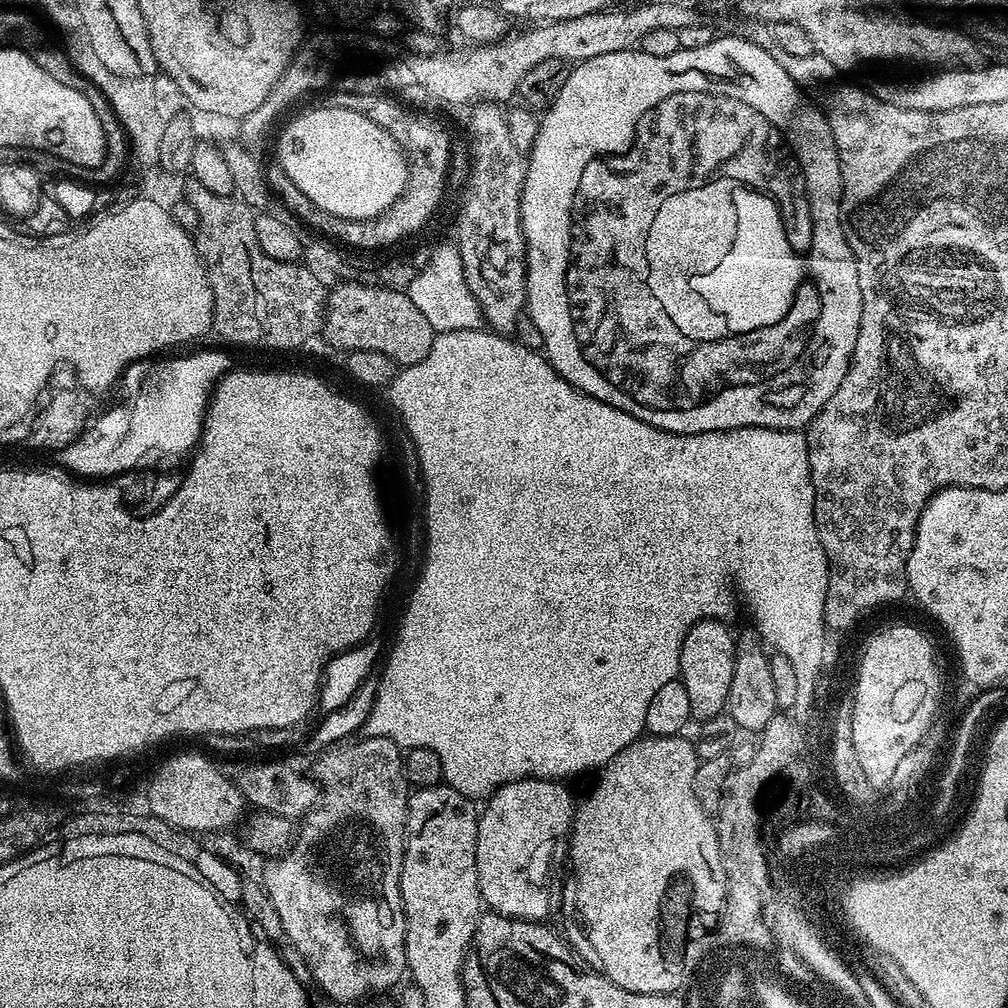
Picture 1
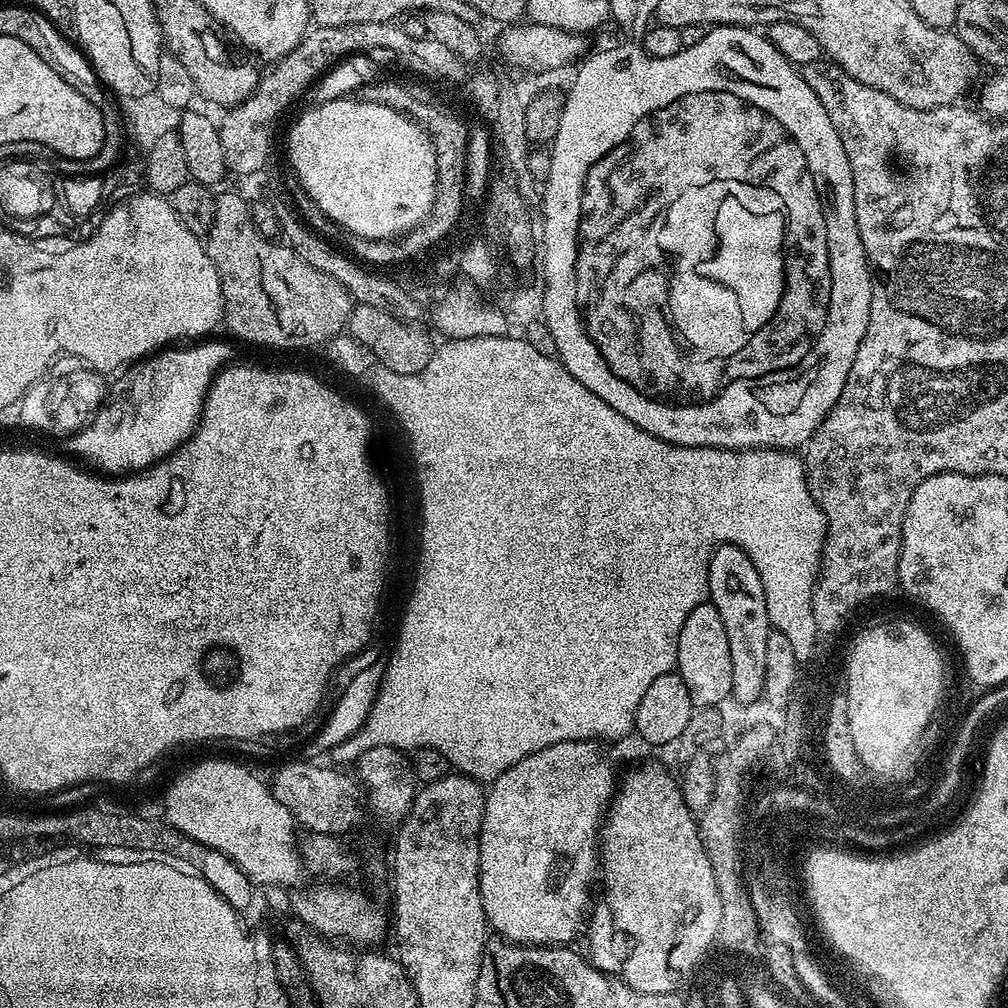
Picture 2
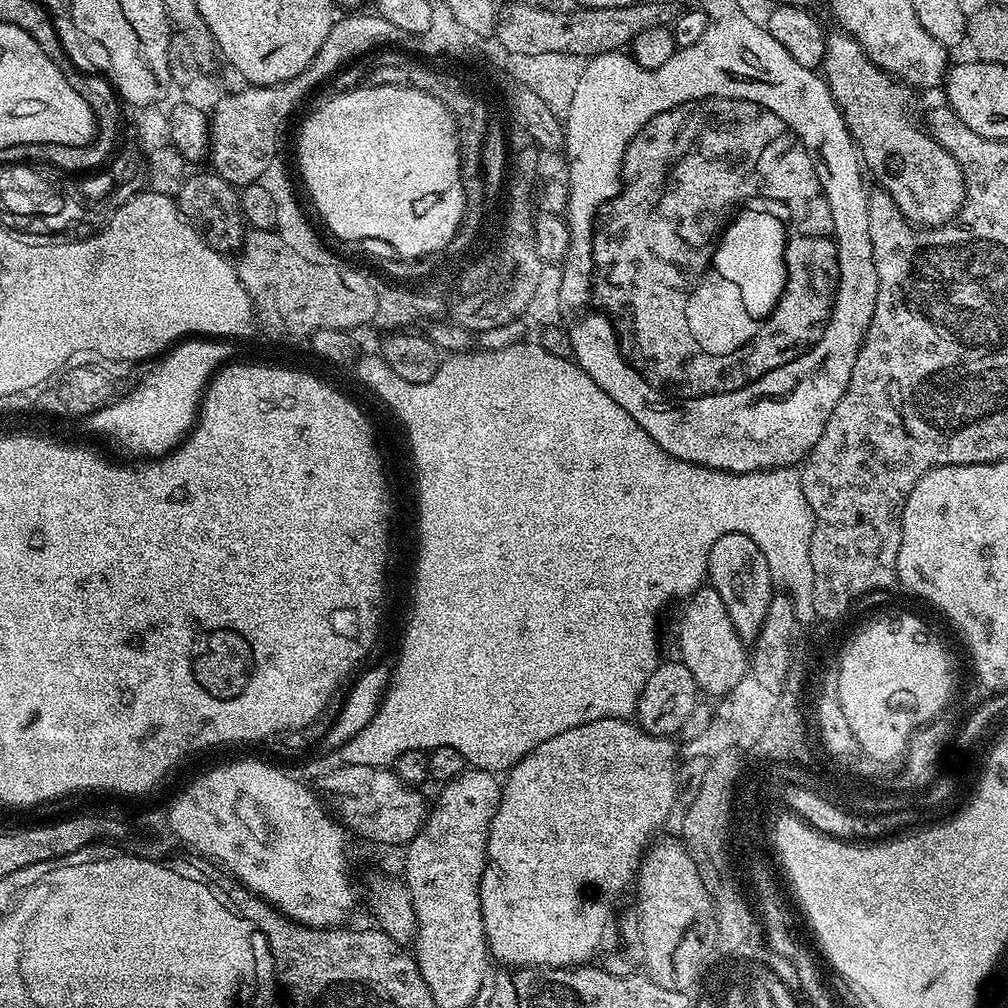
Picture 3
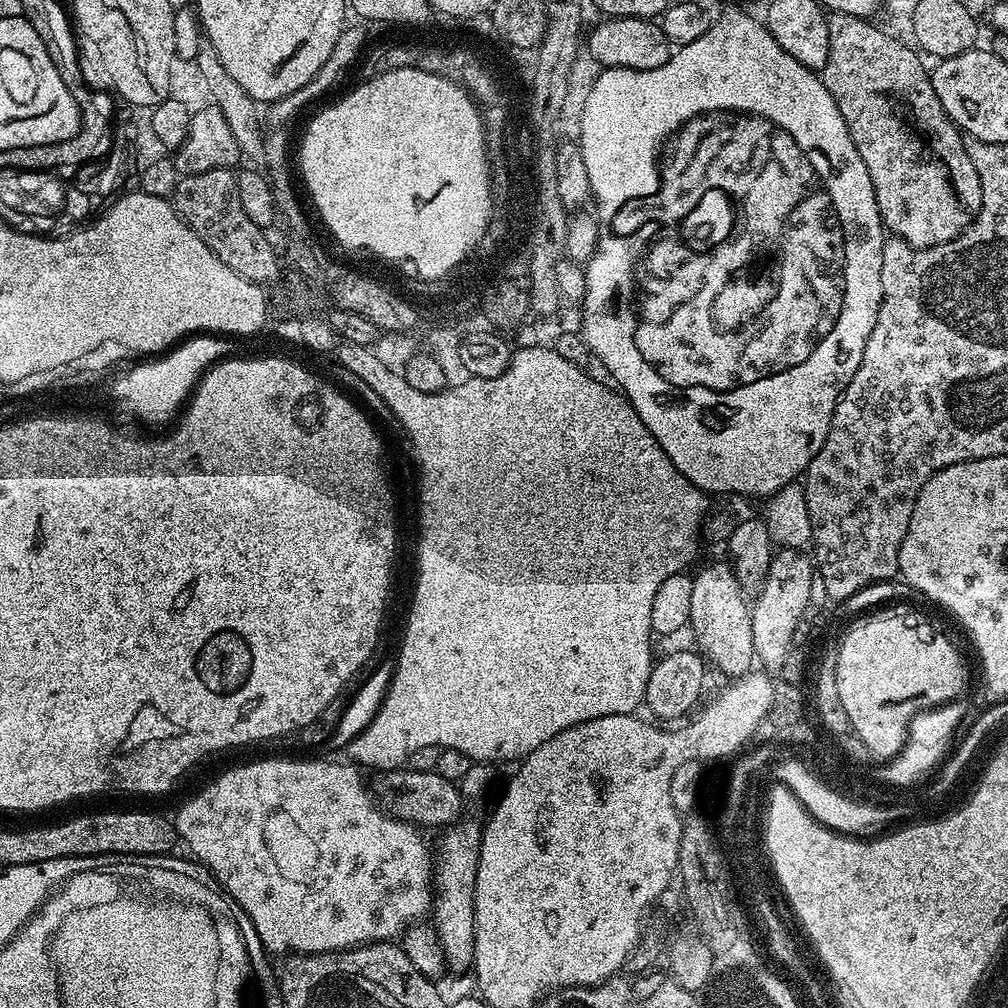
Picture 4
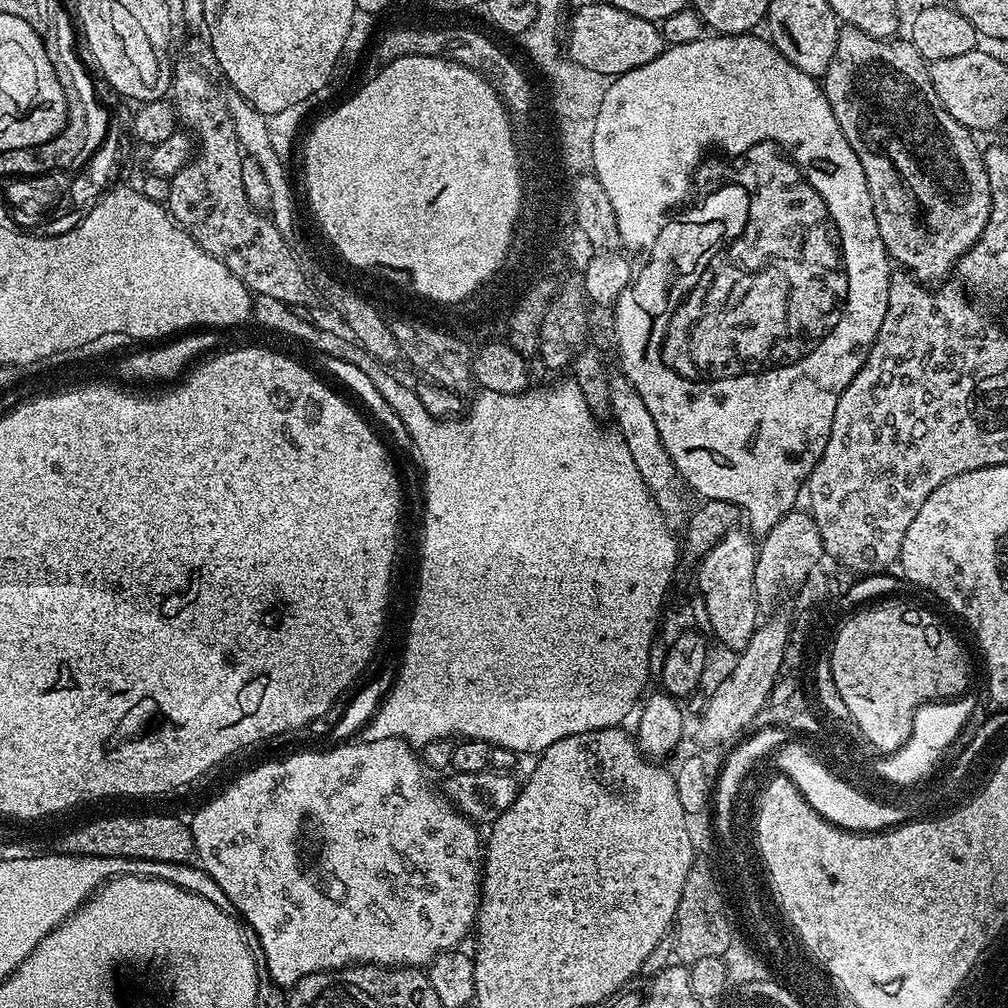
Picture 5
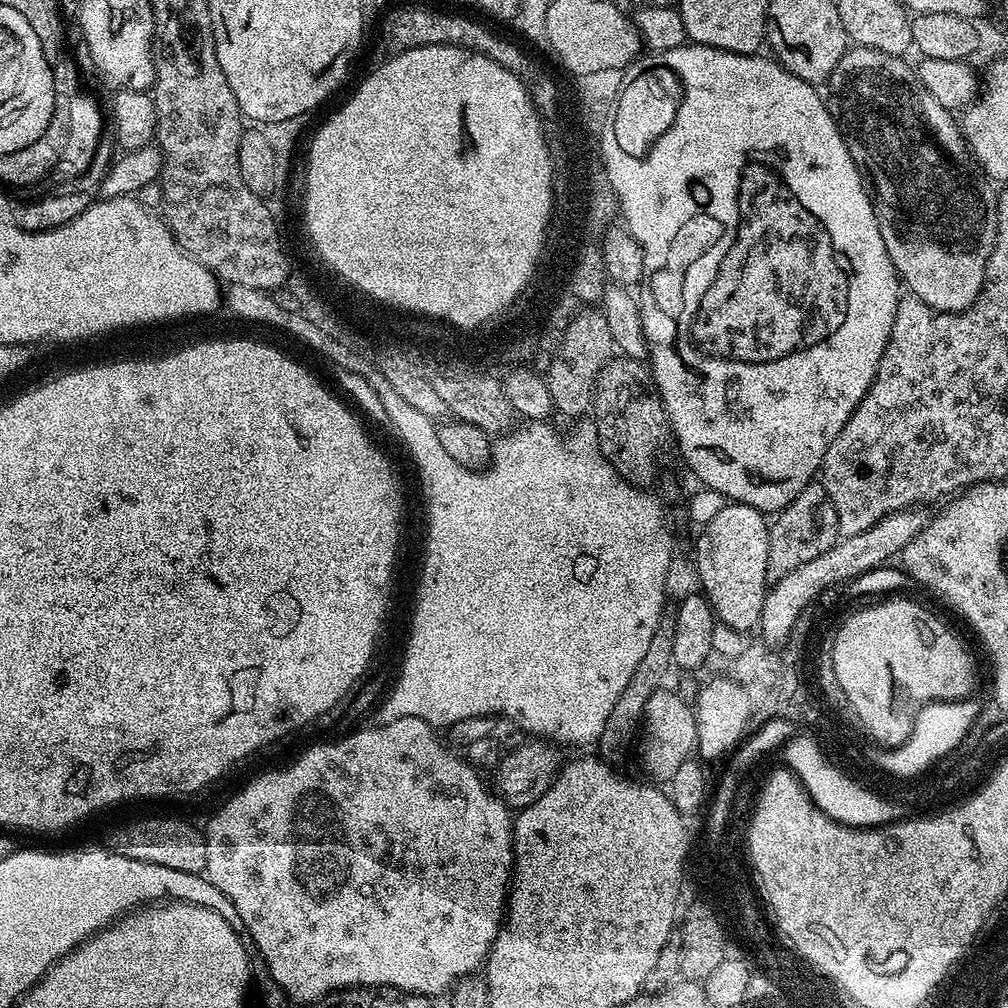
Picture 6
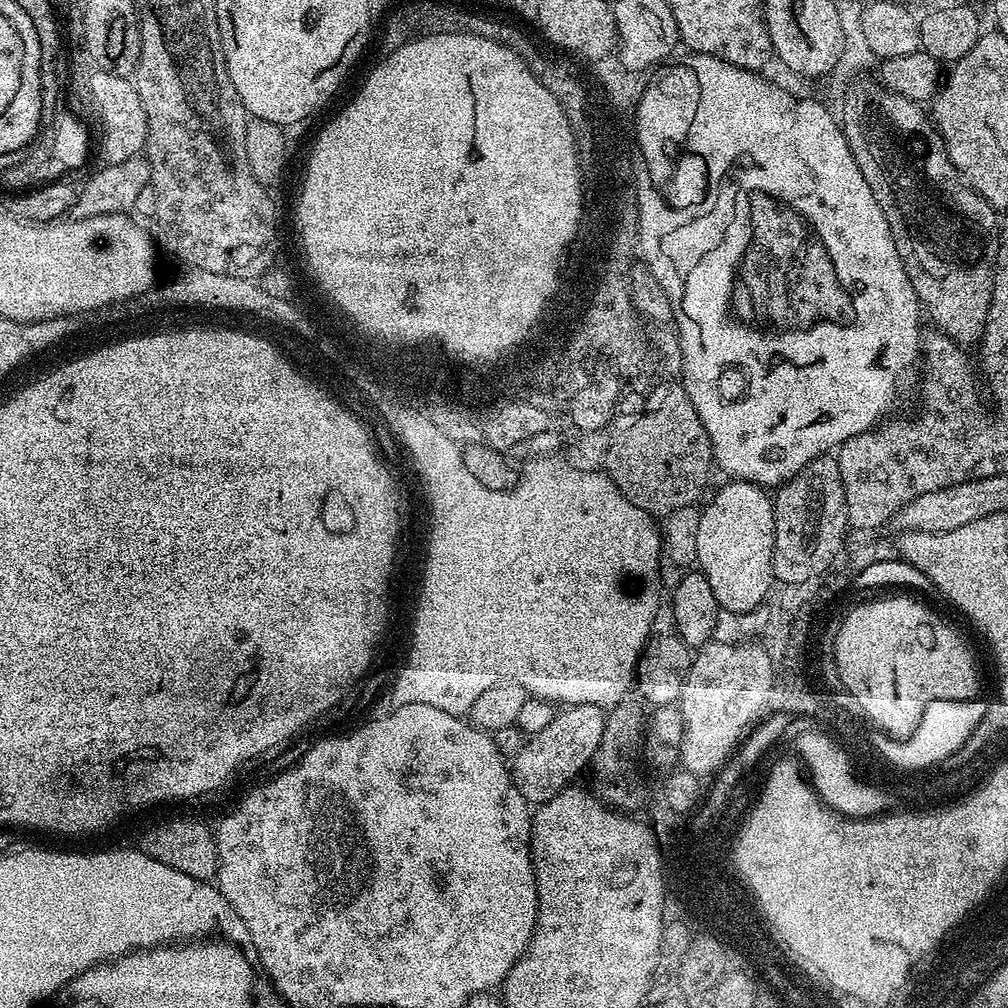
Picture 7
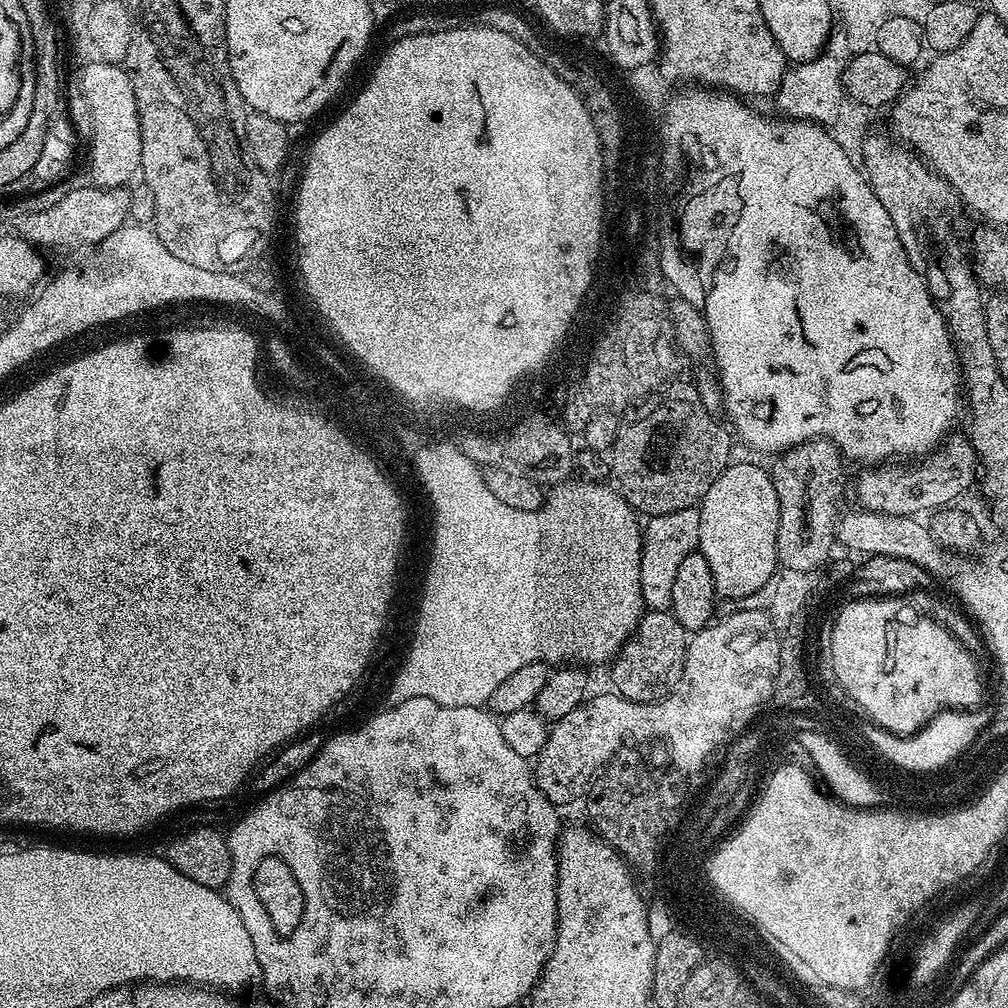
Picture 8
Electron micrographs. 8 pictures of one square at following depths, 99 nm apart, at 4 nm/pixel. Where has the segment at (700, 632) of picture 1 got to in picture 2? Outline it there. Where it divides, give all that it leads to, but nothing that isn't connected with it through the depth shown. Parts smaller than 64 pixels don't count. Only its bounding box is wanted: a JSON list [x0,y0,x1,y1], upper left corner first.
[675,602,731,708]

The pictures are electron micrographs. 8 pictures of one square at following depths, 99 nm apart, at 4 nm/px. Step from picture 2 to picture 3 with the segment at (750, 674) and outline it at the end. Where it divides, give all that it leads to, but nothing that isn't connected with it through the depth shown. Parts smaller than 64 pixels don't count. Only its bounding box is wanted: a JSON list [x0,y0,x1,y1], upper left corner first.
[707,534,774,642]

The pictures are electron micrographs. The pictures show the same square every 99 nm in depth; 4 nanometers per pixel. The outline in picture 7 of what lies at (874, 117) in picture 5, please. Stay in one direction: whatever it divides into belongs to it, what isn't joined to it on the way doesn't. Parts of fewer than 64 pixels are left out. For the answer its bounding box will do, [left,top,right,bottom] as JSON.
[845,89,1002,346]

